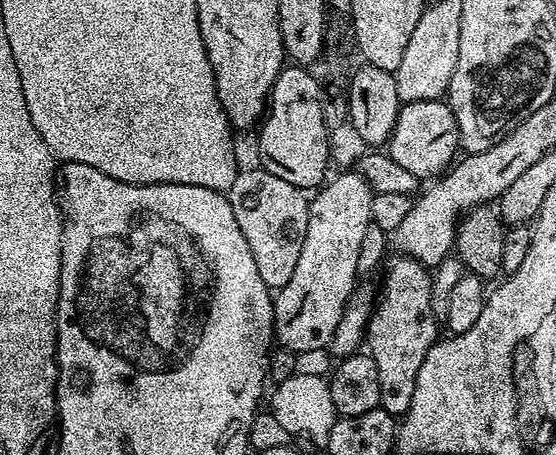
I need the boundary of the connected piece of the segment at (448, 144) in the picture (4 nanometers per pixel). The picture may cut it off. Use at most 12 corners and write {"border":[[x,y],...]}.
{"border":[[447,100],[401,104],[386,152],[418,179],[457,160]]}

